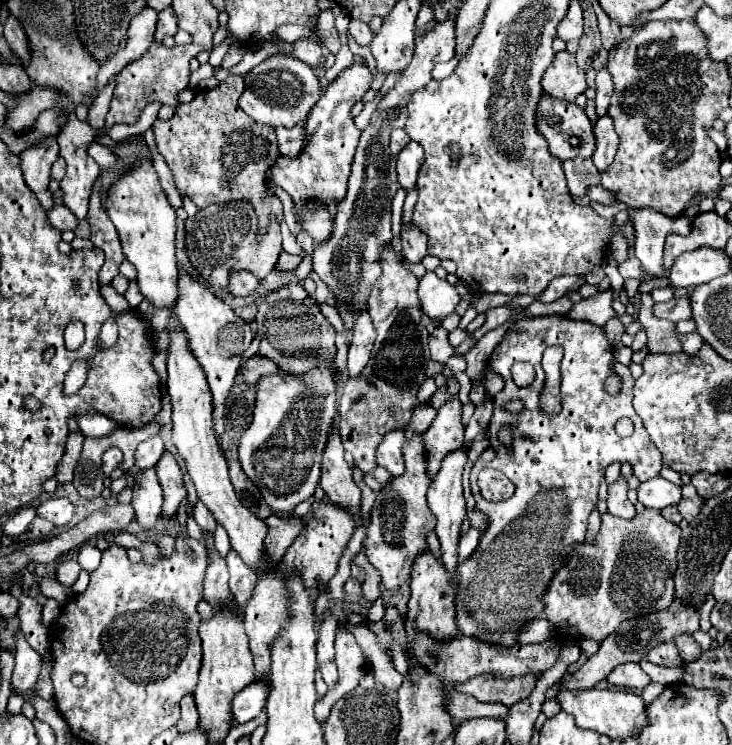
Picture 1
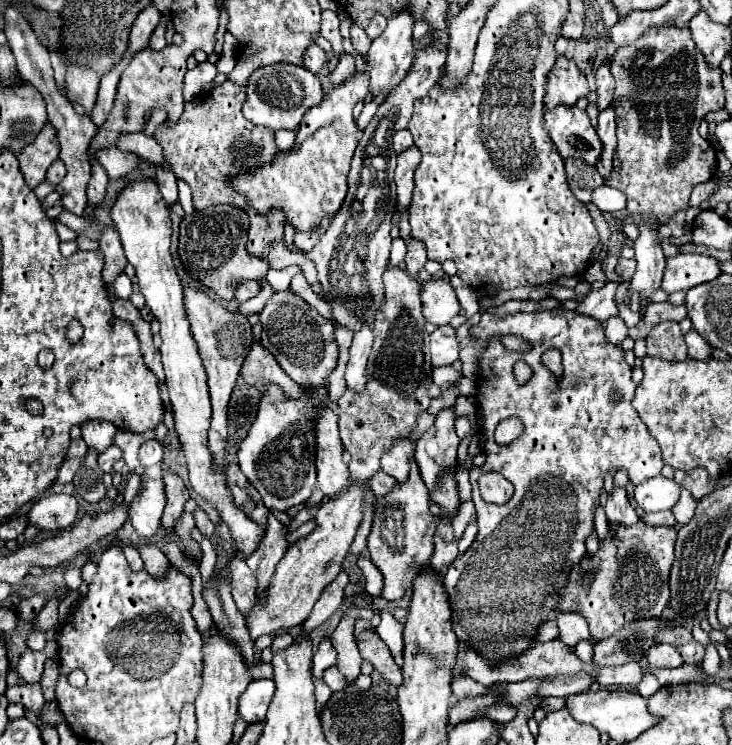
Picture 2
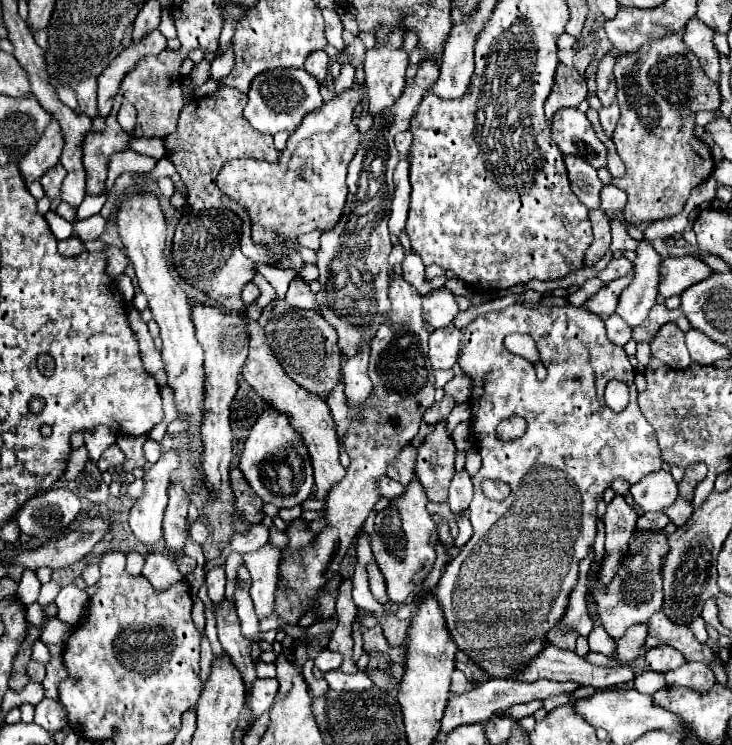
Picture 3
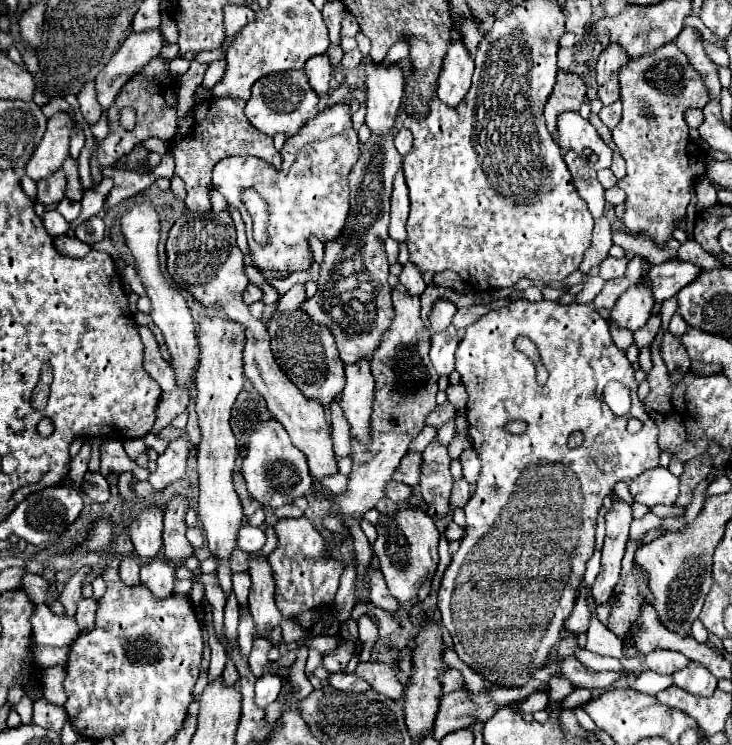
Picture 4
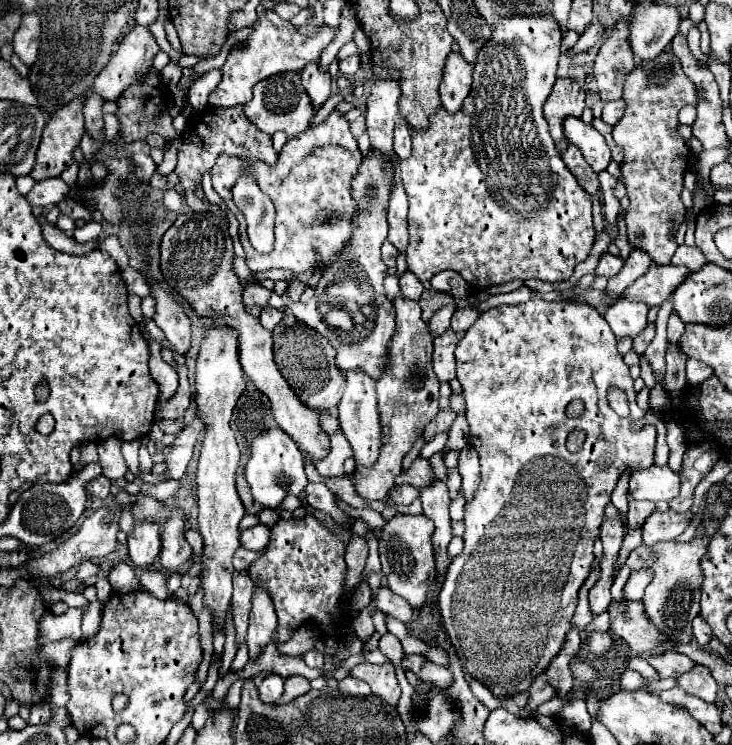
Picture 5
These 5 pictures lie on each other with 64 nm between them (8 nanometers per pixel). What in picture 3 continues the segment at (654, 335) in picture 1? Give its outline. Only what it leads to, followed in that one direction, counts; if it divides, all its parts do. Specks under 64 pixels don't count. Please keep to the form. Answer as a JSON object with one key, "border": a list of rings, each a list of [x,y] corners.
{"border":[[[668,322],[658,330],[650,348],[652,354],[666,362],[672,370],[684,370],[690,366],[690,354],[684,344],[684,334],[676,328],[674,322]]]}

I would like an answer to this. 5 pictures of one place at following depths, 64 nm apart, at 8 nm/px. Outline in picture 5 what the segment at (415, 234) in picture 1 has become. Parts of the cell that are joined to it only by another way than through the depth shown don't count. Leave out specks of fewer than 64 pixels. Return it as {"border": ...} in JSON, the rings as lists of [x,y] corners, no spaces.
{"border":[[[406,270],[406,272],[400,276],[400,292],[402,292],[404,298],[418,302],[420,296],[422,296],[422,292],[424,292],[424,286],[422,286],[420,280],[416,280],[416,276],[414,276],[412,272]]]}

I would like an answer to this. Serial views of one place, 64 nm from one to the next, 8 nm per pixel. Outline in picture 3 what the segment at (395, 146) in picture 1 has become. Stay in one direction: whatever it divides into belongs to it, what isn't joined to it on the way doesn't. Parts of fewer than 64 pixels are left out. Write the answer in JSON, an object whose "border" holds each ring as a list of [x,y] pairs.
{"border":[[[406,130],[406,132],[400,132],[400,134],[396,134],[394,142],[396,142],[396,150],[398,150],[402,156],[406,156],[408,150],[410,150],[410,144],[412,144],[412,134],[410,134],[408,130]]]}

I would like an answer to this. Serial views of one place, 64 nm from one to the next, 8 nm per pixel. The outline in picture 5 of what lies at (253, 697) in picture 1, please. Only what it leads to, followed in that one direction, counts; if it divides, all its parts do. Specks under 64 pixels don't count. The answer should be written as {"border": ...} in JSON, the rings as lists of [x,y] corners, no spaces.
{"border":[[[268,676],[258,686],[258,692],[260,692],[260,700],[262,702],[268,702],[268,704],[278,702],[282,698],[282,694],[284,694],[284,678],[280,678],[280,676]]]}

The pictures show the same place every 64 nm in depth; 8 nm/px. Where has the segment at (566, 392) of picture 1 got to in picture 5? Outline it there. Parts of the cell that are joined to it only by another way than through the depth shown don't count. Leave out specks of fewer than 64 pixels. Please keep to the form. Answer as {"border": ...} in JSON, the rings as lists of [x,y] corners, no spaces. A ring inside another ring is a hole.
{"border":[[[532,298],[524,304],[518,306],[496,306],[488,312],[484,312],[466,332],[466,336],[458,342],[456,346],[456,366],[458,366],[458,382],[462,384],[462,392],[466,398],[466,418],[470,424],[470,438],[468,442],[474,446],[474,450],[480,456],[480,472],[482,472],[482,480],[480,486],[474,494],[474,500],[470,504],[466,504],[466,532],[464,532],[464,552],[460,556],[456,556],[452,560],[452,566],[448,566],[448,574],[444,580],[444,586],[438,594],[438,606],[440,606],[440,614],[442,614],[442,622],[446,626],[448,638],[464,666],[464,670],[474,678],[480,680],[494,696],[506,700],[506,698],[514,698],[522,692],[526,692],[532,686],[532,680],[536,676],[540,676],[542,672],[548,670],[548,666],[552,664],[552,660],[560,654],[564,642],[566,642],[566,634],[572,628],[572,616],[578,604],[578,590],[584,584],[584,580],[588,578],[590,570],[592,570],[592,562],[594,562],[594,540],[598,538],[598,528],[604,520],[604,508],[610,504],[610,496],[612,490],[618,482],[618,476],[626,470],[626,468],[648,468],[654,464],[654,444],[656,444],[656,428],[654,426],[642,426],[640,430],[632,430],[632,422],[644,416],[644,410],[638,408],[636,404],[636,392],[632,388],[632,378],[630,378],[630,370],[628,366],[622,362],[622,356],[616,350],[616,338],[612,338],[612,330],[608,326],[608,322],[604,320],[604,316],[592,308],[592,306],[584,306],[584,304],[576,304],[576,302],[566,302],[566,300],[558,300],[558,302],[546,302],[542,298]],[[608,388],[620,388],[628,394],[628,402],[630,402],[630,416],[622,418],[618,416],[610,404],[608,404]],[[580,398],[586,404],[586,412],[582,414],[582,418],[568,418],[566,416],[566,406],[568,402]],[[574,428],[584,428],[586,432],[586,442],[582,446],[580,452],[572,454],[566,450],[566,436],[574,430]],[[522,522],[530,522],[530,534],[528,540],[534,546],[544,546],[542,550],[538,550],[538,580],[524,580],[524,588],[522,588]]]}

